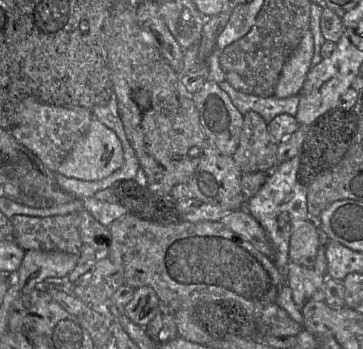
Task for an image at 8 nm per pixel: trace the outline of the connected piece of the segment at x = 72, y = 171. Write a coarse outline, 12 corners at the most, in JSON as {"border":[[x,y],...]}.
{"border":[[93,118],[57,172],[101,180],[124,164],[114,131]]}

